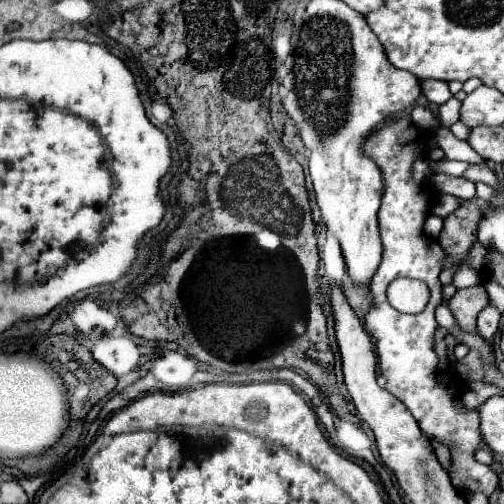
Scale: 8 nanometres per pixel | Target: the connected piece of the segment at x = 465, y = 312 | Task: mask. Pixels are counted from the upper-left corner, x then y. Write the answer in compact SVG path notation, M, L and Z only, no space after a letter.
M483 285L477 287L467 287L467 289L459 289L447 303L447 307L451 309L457 327L463 333L471 333L471 335L479 335L477 327L475 327L475 317L479 315L479 311L489 303L487 299L487 291L483 289Z

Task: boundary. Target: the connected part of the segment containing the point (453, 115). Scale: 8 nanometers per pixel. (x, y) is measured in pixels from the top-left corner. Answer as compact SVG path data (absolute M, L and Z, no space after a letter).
M451 97L447 103L439 105L439 121L441 125L451 125L453 121L459 121L459 107L461 107L461 101Z

